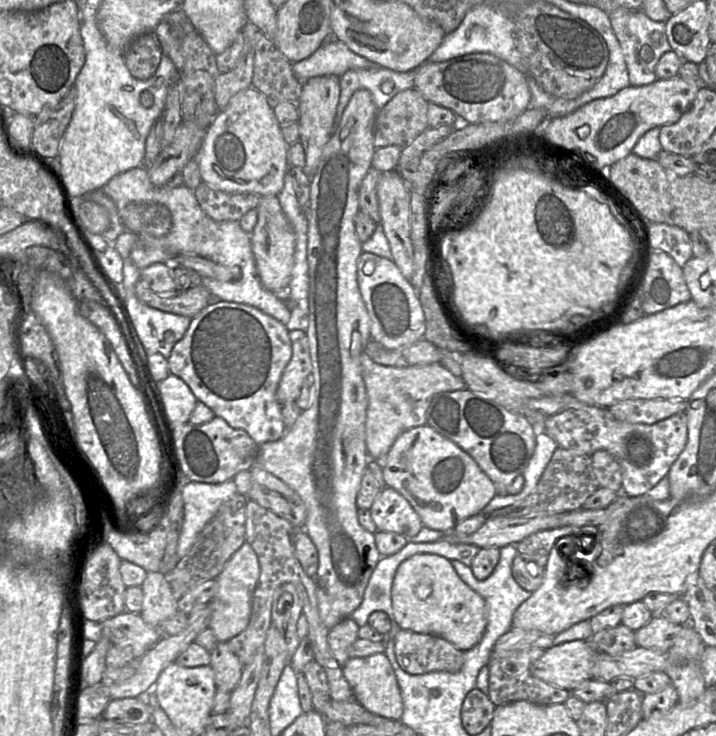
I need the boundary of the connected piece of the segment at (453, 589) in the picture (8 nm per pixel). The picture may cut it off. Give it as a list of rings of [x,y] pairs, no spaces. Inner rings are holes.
[[[416,554],[399,565],[392,585],[392,607],[401,629],[438,635],[463,652],[480,642],[487,626],[484,598],[462,581],[451,561],[437,554]]]

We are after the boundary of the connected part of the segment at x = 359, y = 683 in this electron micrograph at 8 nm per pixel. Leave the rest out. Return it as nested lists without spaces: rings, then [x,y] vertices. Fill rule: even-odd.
[[[376,653],[368,657],[350,658],[342,667],[344,677],[348,681],[357,701],[367,711],[390,719],[400,720],[403,714],[403,701],[394,670],[384,653]]]

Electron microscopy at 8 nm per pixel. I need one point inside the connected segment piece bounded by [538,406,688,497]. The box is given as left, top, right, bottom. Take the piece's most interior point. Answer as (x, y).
(646, 452)

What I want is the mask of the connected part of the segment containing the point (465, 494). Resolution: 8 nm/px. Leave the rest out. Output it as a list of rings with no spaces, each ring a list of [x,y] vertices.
[[[427,424],[406,430],[398,436],[382,460],[382,472],[386,486],[399,492],[410,503],[422,524],[444,534],[452,532],[462,520],[480,514],[497,495],[493,482],[477,462],[458,445]]]

